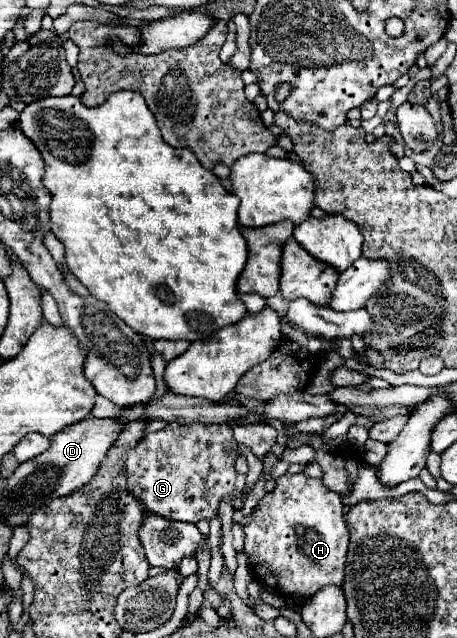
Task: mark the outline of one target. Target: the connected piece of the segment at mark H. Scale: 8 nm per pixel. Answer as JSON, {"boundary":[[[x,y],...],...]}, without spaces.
{"boundary":[[[285,474],[277,478],[275,488],[267,492],[257,508],[253,520],[245,526],[245,554],[251,564],[251,572],[261,586],[303,604],[323,586],[341,586],[343,568],[349,544],[349,530],[343,518],[341,496],[327,490],[319,478],[307,478],[305,474]]]}

